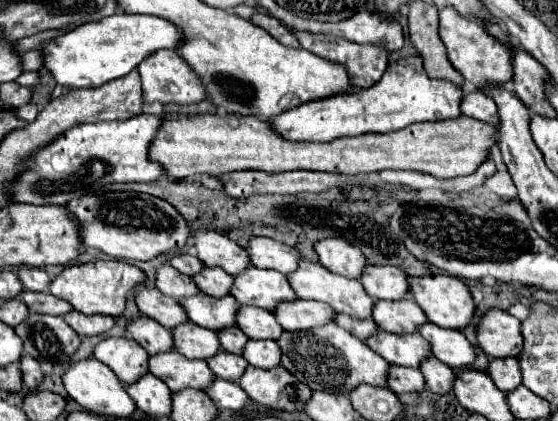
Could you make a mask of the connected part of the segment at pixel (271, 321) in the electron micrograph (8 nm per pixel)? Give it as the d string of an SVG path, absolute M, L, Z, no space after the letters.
M240 307L236 325L248 335L248 339L278 339L282 335L276 317L260 307Z

